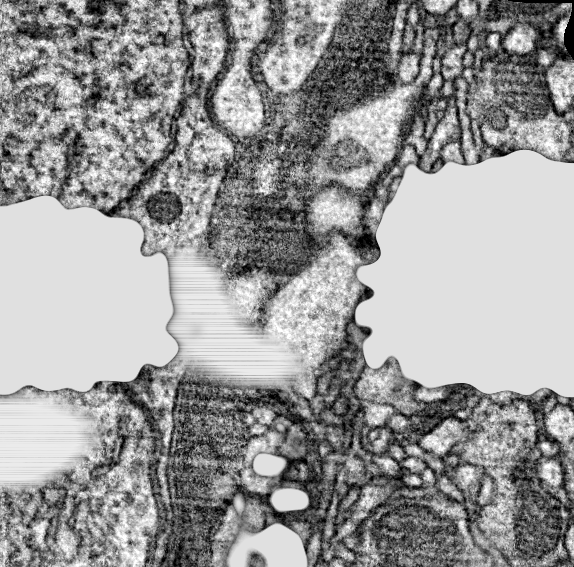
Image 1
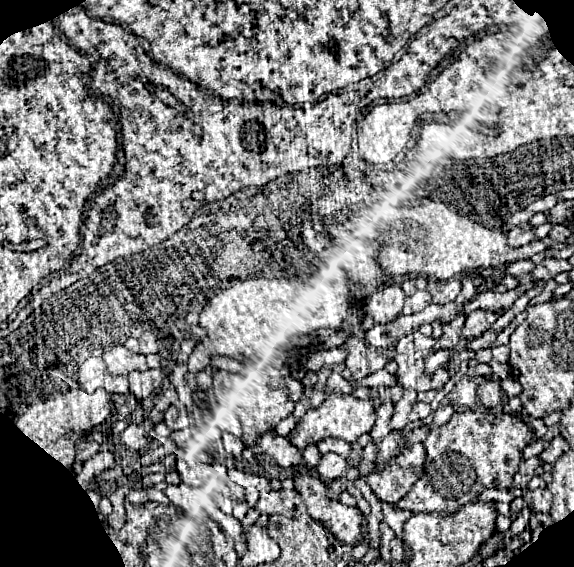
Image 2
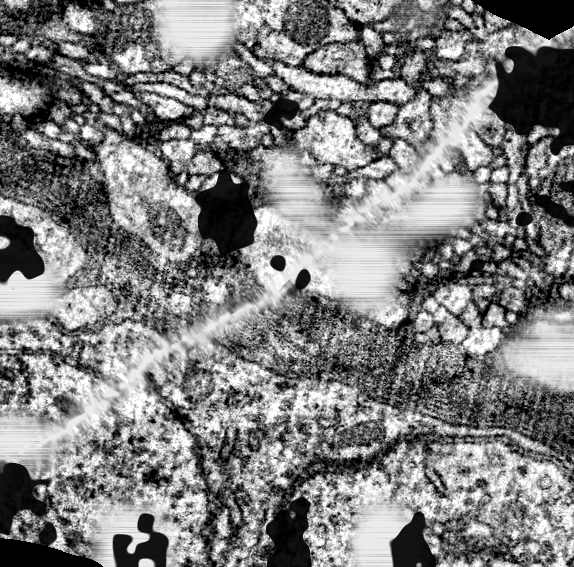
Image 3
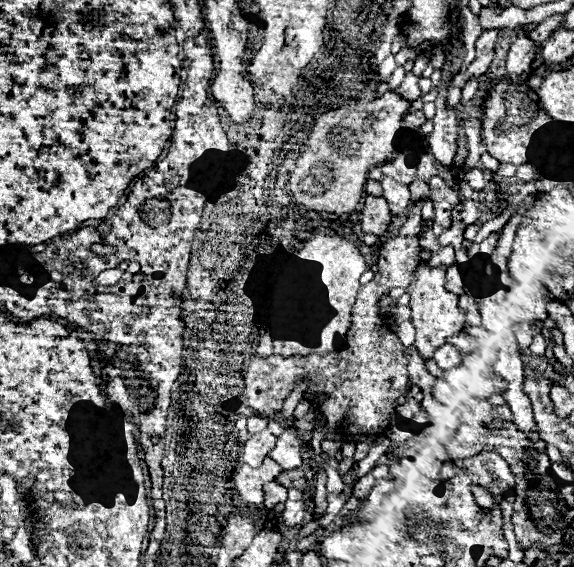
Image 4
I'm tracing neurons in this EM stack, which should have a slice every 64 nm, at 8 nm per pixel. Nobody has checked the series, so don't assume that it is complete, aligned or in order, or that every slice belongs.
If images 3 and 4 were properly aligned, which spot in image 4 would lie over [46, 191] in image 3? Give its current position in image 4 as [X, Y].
[342, 46]

